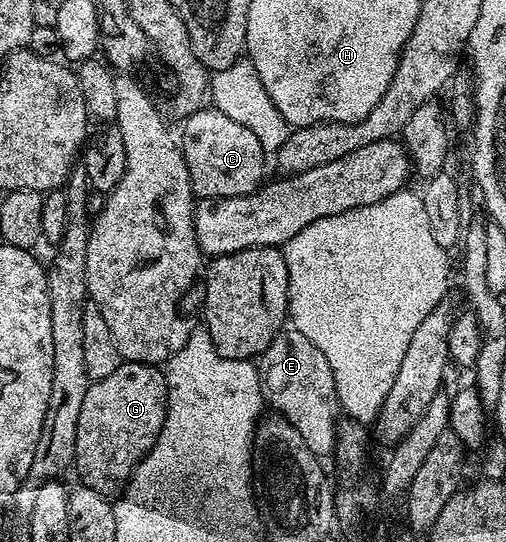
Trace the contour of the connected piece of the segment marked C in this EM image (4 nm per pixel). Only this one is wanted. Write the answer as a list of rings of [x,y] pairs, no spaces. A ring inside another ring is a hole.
[[[211,105],[187,116],[183,123],[184,160],[190,173],[192,193],[197,200],[242,197],[260,190],[266,179],[266,152],[262,149],[258,137],[254,137],[254,133],[250,133],[246,125],[238,125],[238,121],[226,117],[226,113]]]

